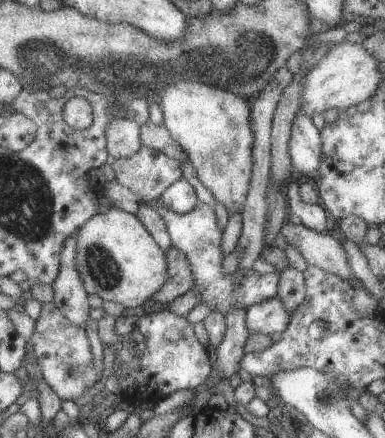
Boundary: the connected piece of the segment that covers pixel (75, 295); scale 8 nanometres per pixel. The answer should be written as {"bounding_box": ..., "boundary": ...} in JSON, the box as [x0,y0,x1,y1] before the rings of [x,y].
{"bounding_box":[52,232,90,328],"boundary":[[[76,232],[65,243],[60,273],[52,285],[55,289],[54,303],[75,326],[84,328],[90,306],[77,270]]]}

